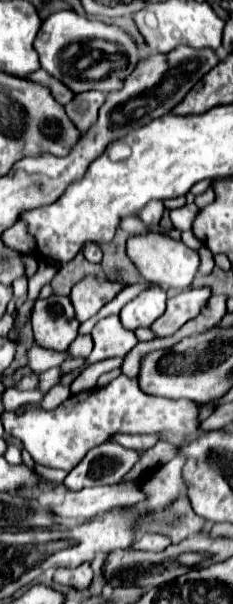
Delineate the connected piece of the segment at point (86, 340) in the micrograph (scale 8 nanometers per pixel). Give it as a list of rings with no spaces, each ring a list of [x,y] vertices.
[[[78,335],[68,349],[68,353],[72,357],[88,357],[90,351],[92,351],[92,337],[90,335]]]

